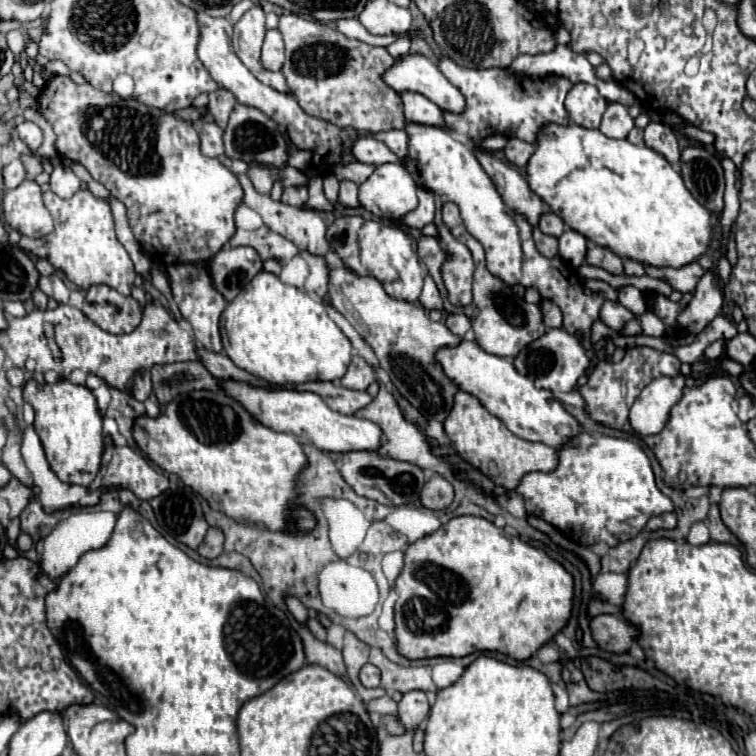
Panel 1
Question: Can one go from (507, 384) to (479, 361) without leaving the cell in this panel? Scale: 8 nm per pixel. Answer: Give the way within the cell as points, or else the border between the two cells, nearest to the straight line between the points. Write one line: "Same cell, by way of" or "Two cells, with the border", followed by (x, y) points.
Same cell, by way of (506, 384)

